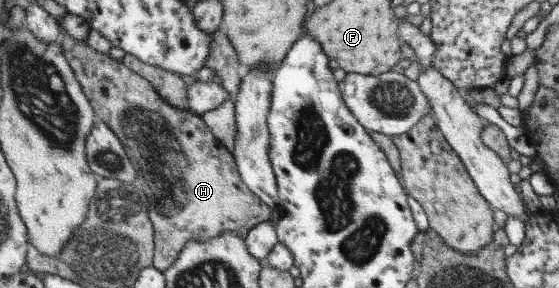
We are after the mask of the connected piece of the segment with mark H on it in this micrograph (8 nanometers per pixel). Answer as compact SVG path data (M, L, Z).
M62 31L61 40L63 41L63 49L65 55L67 56L69 63L72 64L72 68L76 71L77 77L81 82L84 92L89 98L89 101L92 103L92 106L96 110L97 119L100 122L108 123L109 127L118 135L120 140L123 142L124 148L128 153L128 156L131 158L131 161L134 163L135 169L139 172L139 184L142 185L144 193L151 195L146 198L150 203L149 213L152 215L152 220L155 227L155 240L156 240L156 253L154 258L154 266L159 269L159 271L164 272L166 269L169 269L179 253L183 251L185 244L191 240L208 240L215 238L218 235L224 233L225 230L233 230L237 232L242 238L247 237L249 230L252 230L253 227L263 223L271 217L271 207L263 203L262 199L250 190L250 187L242 179L240 174L240 168L236 162L236 156L233 155L233 152L225 147L223 143L217 139L217 136L212 132L212 129L208 126L201 117L197 116L195 112L185 111L180 107L175 107L171 103L167 103L160 92L156 90L156 87L148 80L145 79L145 76L139 75L137 72L134 72L132 68L128 66L123 60L115 60L108 56L107 53L97 52L95 49L87 46L86 41L80 41L80 39L75 39L71 37L66 31Z

